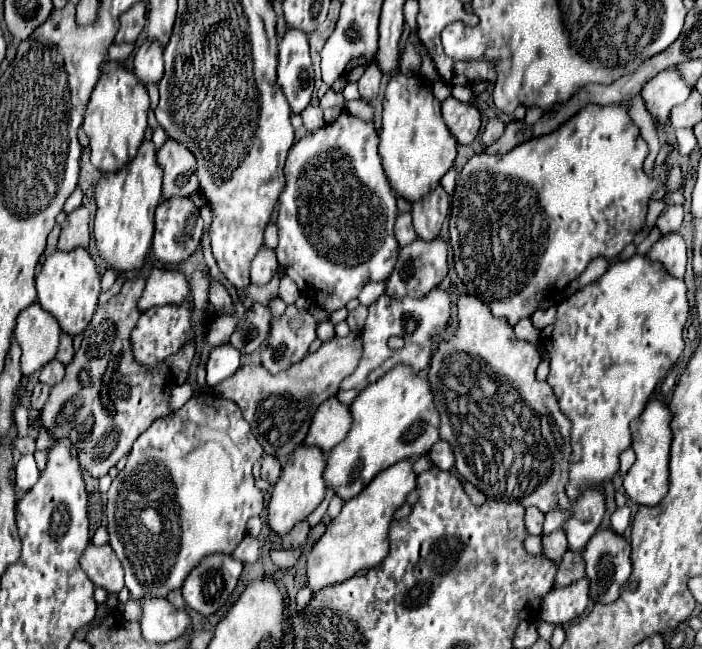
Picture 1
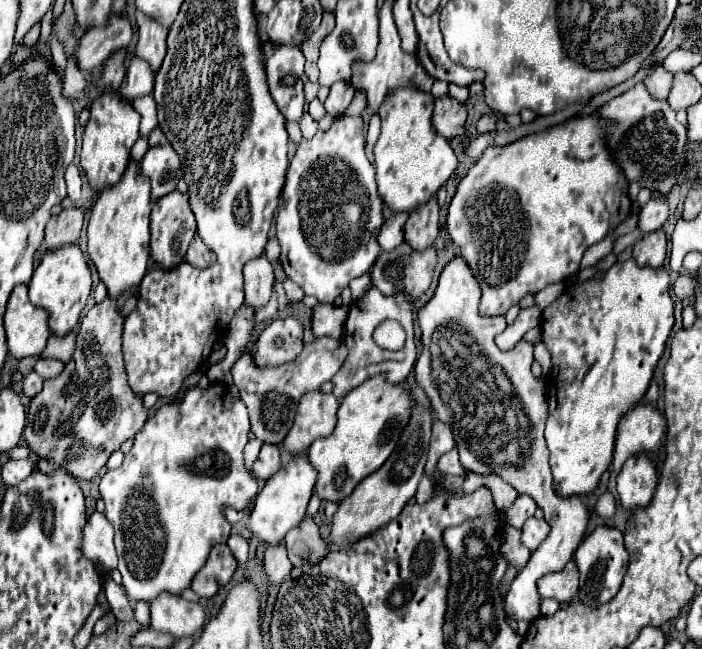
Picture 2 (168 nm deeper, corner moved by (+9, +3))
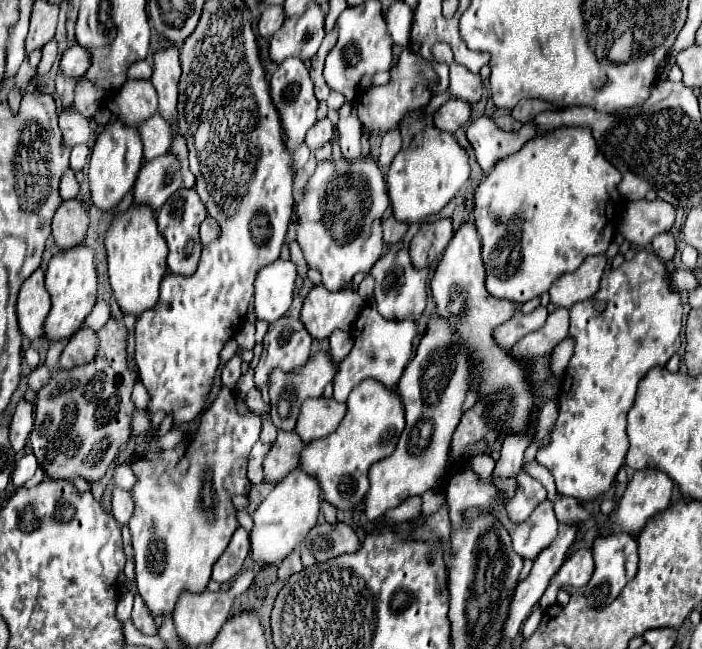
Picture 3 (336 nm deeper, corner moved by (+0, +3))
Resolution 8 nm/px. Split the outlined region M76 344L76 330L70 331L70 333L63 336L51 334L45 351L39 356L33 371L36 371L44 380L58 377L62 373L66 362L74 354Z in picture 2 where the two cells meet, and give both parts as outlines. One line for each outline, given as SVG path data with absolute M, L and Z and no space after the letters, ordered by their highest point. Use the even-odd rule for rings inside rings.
M76 330L70 331L67 335L56 336L51 334L48 338L45 351L41 353L39 358L59 359L66 364L71 355L74 354L77 344Z
M39 358L35 364L33 371L44 380L58 377L65 367L65 363L54 358Z

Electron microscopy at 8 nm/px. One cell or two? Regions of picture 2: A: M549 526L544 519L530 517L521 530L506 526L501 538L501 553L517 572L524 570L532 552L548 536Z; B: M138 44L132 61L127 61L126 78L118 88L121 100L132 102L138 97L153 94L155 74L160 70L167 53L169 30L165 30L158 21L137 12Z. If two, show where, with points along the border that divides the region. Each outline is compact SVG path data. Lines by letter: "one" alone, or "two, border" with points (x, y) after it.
A: two, border (521, 530), (519, 540), (532, 551)
B: two, border (133, 55), (139, 56), (154, 74)

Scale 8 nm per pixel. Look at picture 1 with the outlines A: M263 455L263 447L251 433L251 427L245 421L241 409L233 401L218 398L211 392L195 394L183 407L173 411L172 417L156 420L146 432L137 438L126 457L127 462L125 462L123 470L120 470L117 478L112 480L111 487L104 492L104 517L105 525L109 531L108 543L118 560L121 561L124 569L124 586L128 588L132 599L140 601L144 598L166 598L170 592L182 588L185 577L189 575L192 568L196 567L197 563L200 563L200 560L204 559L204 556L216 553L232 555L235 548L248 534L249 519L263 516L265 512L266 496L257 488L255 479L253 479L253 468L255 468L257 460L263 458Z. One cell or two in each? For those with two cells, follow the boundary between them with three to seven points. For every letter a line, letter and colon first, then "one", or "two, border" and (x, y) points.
A: one

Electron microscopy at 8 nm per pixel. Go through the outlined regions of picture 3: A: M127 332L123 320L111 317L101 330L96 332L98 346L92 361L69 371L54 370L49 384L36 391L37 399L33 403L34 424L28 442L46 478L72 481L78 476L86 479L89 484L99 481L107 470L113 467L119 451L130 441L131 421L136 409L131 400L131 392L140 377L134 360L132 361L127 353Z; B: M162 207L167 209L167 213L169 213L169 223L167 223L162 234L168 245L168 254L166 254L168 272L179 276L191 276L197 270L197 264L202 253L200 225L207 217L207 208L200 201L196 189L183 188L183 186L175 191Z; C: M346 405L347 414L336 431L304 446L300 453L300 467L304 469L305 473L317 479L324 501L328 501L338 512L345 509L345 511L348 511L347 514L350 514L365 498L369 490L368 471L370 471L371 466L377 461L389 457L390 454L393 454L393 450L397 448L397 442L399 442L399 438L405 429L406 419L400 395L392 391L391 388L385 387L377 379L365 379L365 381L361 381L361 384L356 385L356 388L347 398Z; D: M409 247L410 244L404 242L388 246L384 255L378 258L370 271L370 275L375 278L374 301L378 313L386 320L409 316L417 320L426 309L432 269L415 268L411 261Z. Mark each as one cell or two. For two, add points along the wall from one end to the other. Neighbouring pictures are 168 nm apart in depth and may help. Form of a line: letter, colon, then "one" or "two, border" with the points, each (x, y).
A: one
B: one
C: one
D: one

